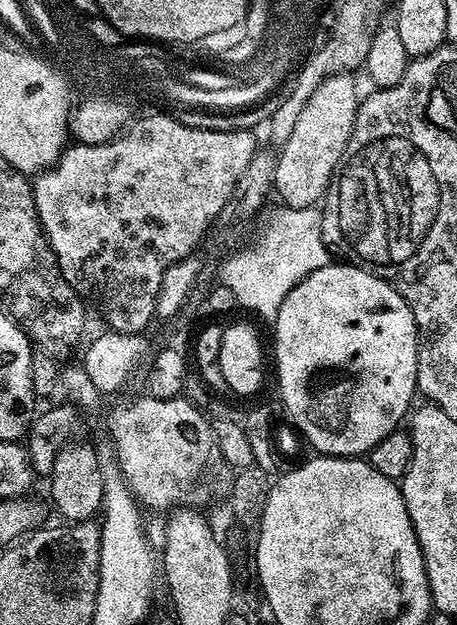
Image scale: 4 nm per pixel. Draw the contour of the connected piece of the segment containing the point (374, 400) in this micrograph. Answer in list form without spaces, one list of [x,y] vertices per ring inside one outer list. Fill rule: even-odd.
[[[329,262],[323,268],[318,268],[313,274],[303,277],[302,282],[293,286],[281,302],[281,310],[275,315],[273,327],[275,327],[275,372],[279,375],[279,396],[283,399],[283,404],[287,407],[287,412],[291,415],[293,423],[299,427],[299,432],[312,444],[316,453],[325,456],[346,456],[348,458],[359,458],[370,453],[371,449],[381,442],[390,432],[396,431],[399,424],[408,419],[412,411],[413,403],[411,399],[416,399],[417,389],[417,358],[419,357],[419,332],[415,329],[415,319],[401,294],[388,281],[376,276],[374,271],[366,267],[358,266],[354,268],[351,264],[335,264]],[[328,368],[331,372],[348,372],[351,376],[335,376],[332,380],[311,380],[318,372],[323,372]]]

